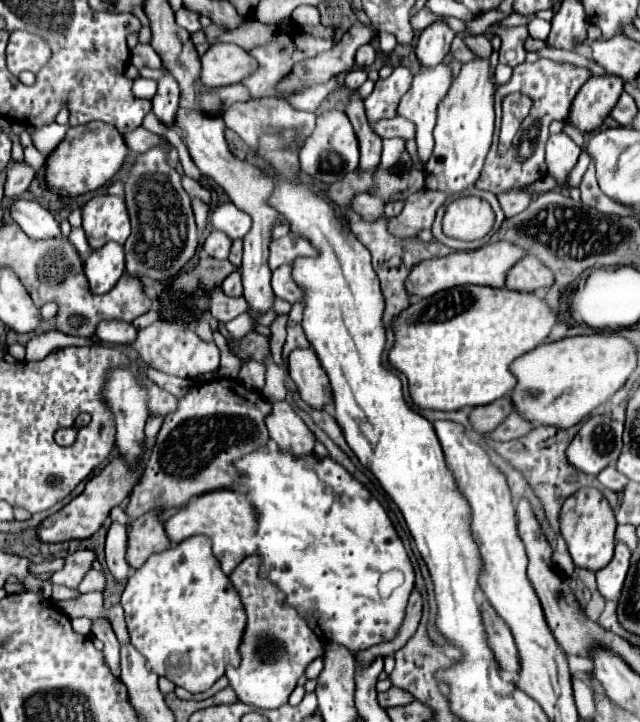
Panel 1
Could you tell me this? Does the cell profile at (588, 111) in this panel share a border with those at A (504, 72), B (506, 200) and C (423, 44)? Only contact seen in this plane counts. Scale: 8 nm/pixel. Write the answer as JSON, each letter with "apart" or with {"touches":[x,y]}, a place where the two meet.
{"A":"apart","B":"apart","C":"apart"}

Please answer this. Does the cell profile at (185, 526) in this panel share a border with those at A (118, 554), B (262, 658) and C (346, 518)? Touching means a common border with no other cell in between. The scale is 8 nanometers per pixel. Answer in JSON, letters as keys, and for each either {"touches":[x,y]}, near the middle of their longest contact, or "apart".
{"A":"apart","B":{"touches":[241,561]},"C":{"touches":[254,518]}}

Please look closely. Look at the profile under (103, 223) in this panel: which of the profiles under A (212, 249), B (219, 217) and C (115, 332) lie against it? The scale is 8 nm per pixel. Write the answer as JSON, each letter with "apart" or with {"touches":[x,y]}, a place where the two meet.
{"A":"apart","B":"apart","C":"apart"}

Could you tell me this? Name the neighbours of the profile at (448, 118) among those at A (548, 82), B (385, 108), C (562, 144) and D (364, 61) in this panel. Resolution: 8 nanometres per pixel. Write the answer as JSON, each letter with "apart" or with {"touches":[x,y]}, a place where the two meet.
{"A":{"touches":[482,168]},"B":"apart","C":"apart","D":"apart"}

